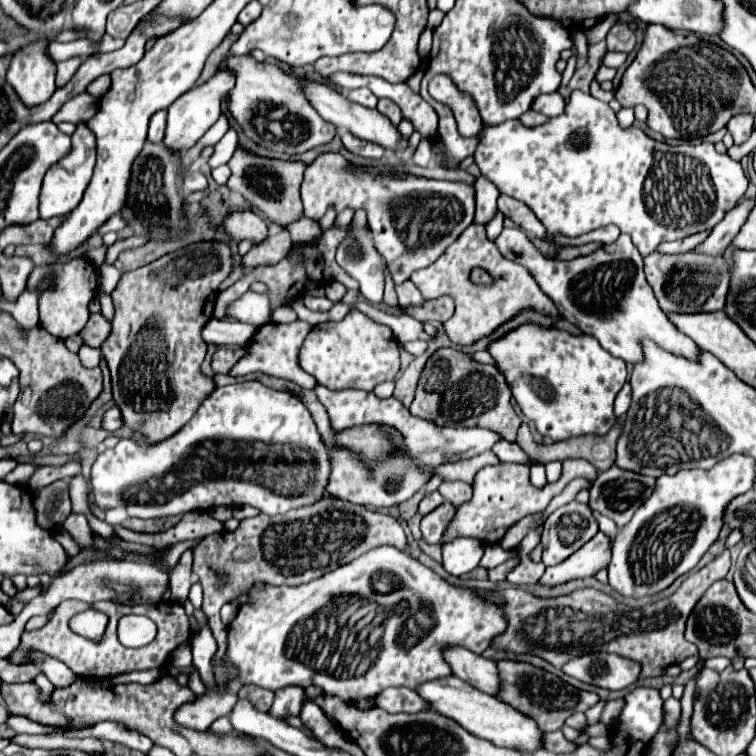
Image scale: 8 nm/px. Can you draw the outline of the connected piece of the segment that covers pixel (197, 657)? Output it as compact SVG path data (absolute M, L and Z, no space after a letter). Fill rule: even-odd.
M205 625L198 636L195 636L192 640L192 657L193 665L197 667L201 680L207 688L216 686L211 659L217 649L217 642L211 629L208 625Z

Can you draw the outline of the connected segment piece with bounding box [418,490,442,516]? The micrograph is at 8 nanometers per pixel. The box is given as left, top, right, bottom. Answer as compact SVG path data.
M436 490L436 492L432 492L430 496L422 498L422 502L420 502L420 506L418 506L418 512L420 512L422 516L426 516L426 514L432 512L434 508L438 508L440 504L442 504L442 496L440 496L440 492Z

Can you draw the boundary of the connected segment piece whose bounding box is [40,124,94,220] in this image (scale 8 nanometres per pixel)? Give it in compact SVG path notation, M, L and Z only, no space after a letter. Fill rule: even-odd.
M78 124L76 132L72 134L72 148L66 158L60 158L44 176L42 194L40 194L40 218L48 220L52 216L68 214L72 212L78 202L82 200L82 194L90 182L90 174L94 170L94 134L86 130L86 124Z

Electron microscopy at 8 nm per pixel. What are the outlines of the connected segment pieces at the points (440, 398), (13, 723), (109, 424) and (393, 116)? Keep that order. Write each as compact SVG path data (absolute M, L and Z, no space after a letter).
M440 348L426 364L418 382L416 398L410 412L418 418L436 422L440 426L480 426L498 432L504 440L514 442L520 418L510 402L512 394L504 382L504 376L490 364L470 360L468 354L452 348Z
M9 716L6 720L6 726L12 728L16 734L48 734L48 732L54 732L54 730L60 730L60 728L48 728L48 726L42 726L42 724L36 724L36 722L19 716Z
M118 406L110 408L110 410L104 414L104 418L102 418L102 428L108 430L108 432L116 432L116 430L120 430L122 426L124 426L124 422L122 422L122 414L120 414Z
M380 100L380 102L378 102L378 110L380 110L382 114L386 114L386 116L390 118L390 122L396 124L396 126L398 126L398 122L402 120L402 112L400 112L400 108L398 108L392 100Z

